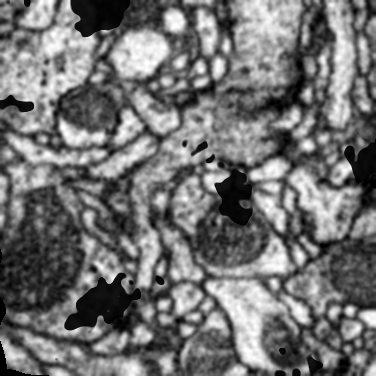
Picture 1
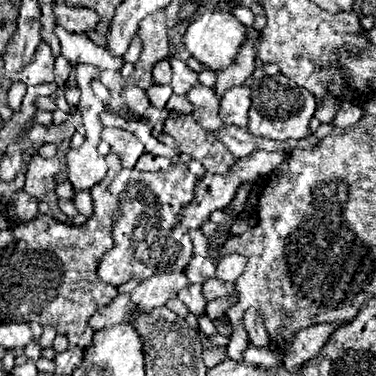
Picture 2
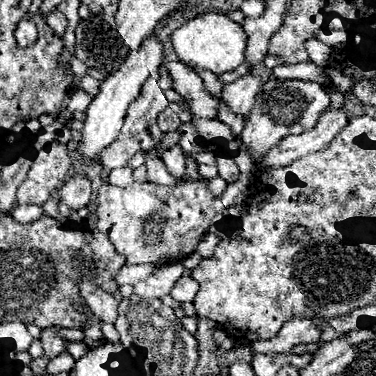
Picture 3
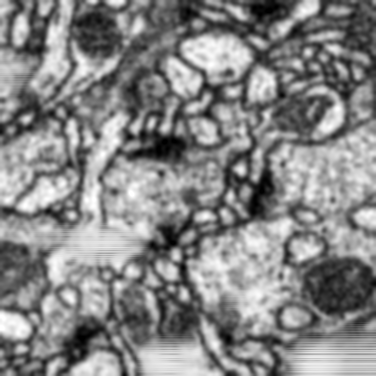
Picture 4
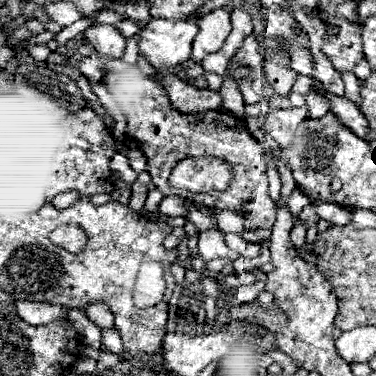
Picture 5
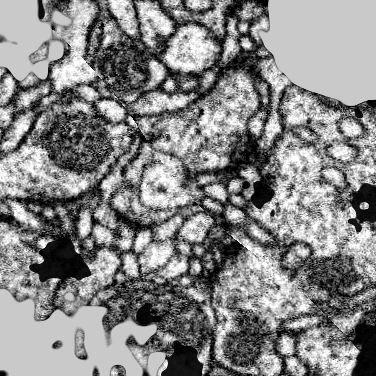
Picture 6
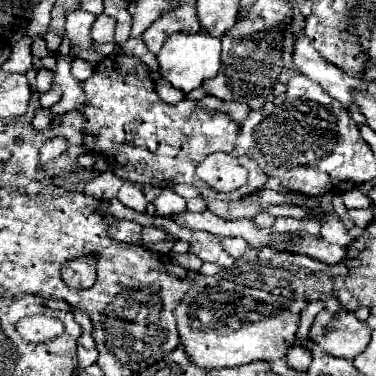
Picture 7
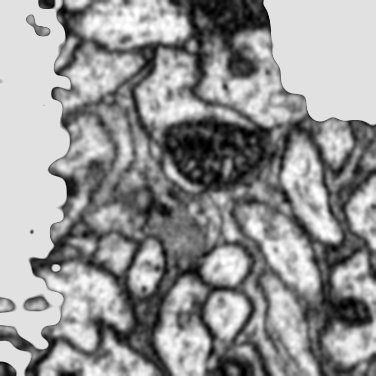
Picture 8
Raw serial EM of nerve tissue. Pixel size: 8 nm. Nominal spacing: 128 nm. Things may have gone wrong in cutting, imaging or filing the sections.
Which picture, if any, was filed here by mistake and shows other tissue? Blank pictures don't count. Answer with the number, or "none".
8

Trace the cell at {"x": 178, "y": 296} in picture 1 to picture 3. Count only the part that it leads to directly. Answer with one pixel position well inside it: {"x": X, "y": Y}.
{"x": 184, "y": 291}

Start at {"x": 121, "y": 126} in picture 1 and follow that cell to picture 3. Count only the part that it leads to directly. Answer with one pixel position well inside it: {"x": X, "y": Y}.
{"x": 240, "y": 95}

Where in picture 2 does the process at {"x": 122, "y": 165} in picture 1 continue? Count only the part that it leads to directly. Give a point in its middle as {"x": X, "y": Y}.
{"x": 206, "y": 103}

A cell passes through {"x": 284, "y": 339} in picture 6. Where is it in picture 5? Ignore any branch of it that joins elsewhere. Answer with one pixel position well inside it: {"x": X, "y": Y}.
{"x": 109, "y": 337}

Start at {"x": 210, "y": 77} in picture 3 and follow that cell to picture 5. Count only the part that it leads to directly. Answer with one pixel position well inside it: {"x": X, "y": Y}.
{"x": 93, "y": 68}

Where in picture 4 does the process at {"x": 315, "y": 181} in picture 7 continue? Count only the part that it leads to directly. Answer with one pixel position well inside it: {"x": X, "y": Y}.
{"x": 8, "y": 172}

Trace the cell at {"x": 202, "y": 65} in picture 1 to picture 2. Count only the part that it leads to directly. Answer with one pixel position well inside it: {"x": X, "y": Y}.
{"x": 183, "y": 78}

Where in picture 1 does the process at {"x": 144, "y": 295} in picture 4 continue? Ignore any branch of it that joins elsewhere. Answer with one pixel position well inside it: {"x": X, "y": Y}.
{"x": 206, "y": 358}

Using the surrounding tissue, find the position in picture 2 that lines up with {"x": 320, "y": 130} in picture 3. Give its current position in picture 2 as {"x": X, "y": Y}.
{"x": 317, "y": 128}

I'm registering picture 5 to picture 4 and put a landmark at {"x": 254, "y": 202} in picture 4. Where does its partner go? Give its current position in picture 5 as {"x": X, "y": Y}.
{"x": 122, "y": 187}

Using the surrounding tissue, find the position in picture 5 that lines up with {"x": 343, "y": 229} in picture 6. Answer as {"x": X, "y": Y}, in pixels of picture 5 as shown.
{"x": 25, "y": 222}

